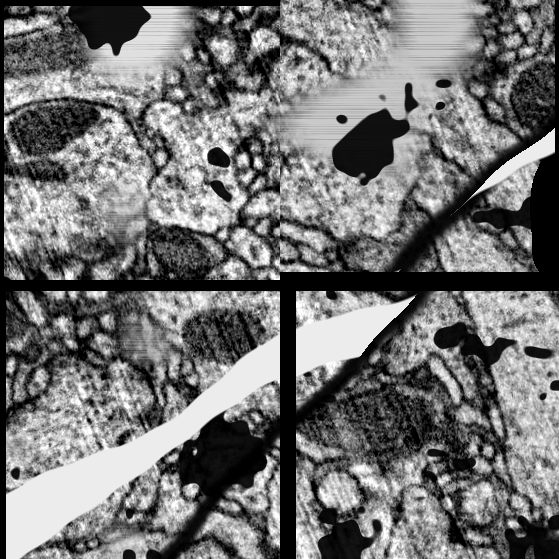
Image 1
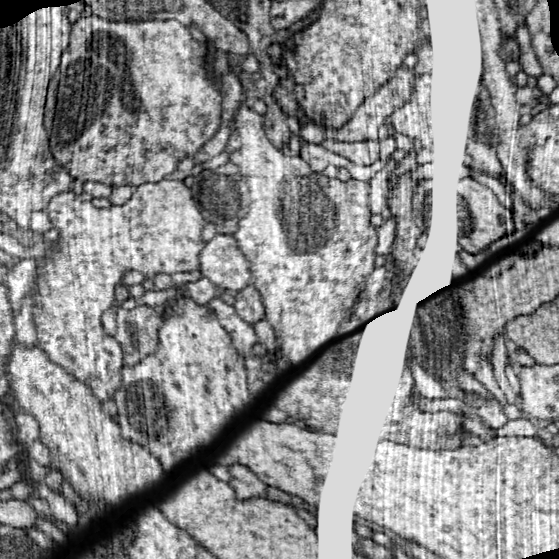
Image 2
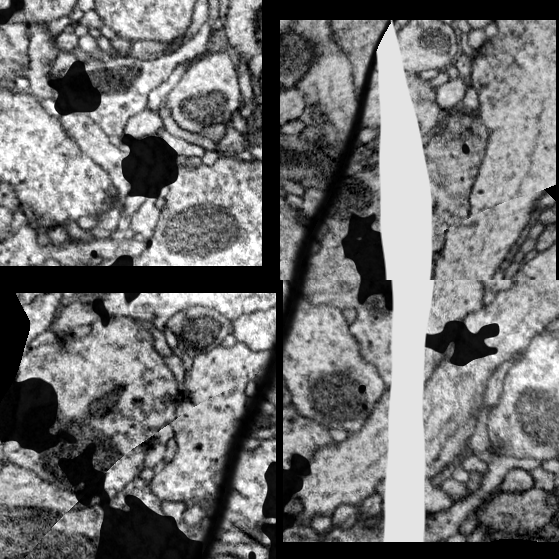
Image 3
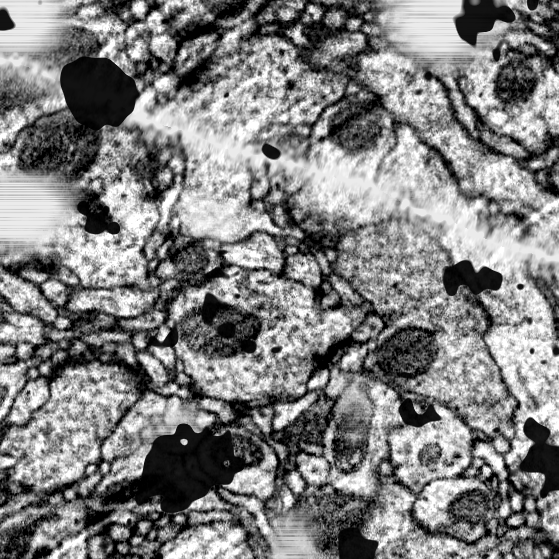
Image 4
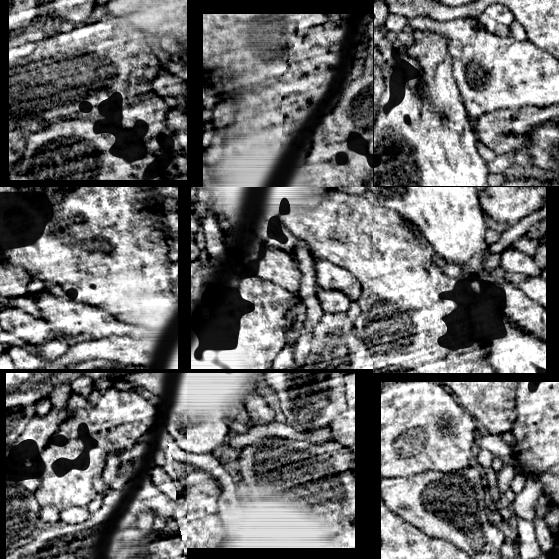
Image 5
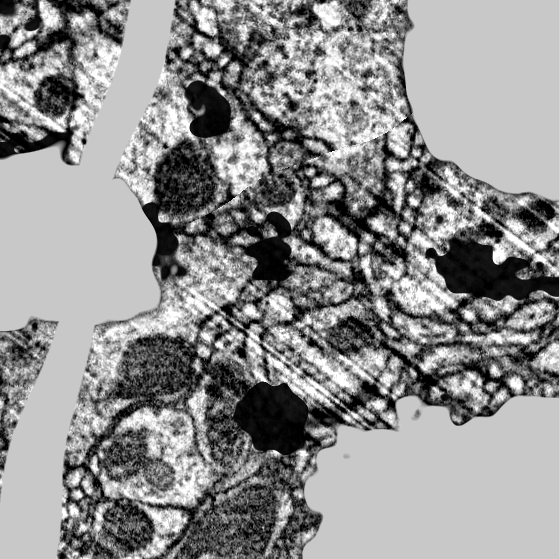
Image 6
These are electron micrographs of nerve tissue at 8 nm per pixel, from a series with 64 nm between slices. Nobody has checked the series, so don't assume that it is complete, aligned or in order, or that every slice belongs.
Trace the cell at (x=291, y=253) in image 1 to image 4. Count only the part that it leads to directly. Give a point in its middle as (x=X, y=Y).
(x=302, y=267)

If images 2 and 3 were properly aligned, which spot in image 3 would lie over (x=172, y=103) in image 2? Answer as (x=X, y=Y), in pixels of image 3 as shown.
(x=104, y=371)

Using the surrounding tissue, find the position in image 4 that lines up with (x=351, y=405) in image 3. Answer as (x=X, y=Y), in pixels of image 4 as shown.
(x=364, y=120)

